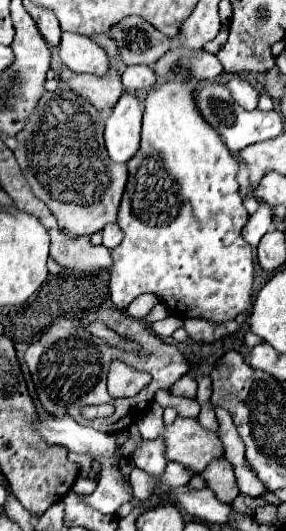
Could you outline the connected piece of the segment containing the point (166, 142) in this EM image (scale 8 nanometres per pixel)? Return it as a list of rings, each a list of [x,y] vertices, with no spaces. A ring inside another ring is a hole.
[[[176,67],[170,77],[164,83],[158,83],[144,99],[144,119],[142,119],[142,139],[140,139],[140,149],[138,153],[126,163],[128,167],[128,183],[122,195],[122,203],[120,203],[120,211],[118,211],[118,225],[124,231],[124,239],[118,247],[114,247],[112,253],[112,269],[110,269],[110,297],[112,303],[124,311],[138,295],[142,293],[154,293],[160,297],[162,303],[166,303],[172,311],[172,315],[178,315],[182,319],[190,319],[190,317],[202,317],[214,323],[222,323],[222,321],[230,321],[236,319],[236,315],[240,313],[250,313],[252,307],[252,271],[254,271],[254,263],[252,263],[252,247],[242,239],[242,227],[248,221],[248,213],[242,205],[242,197],[238,193],[238,181],[236,181],[236,173],[238,173],[238,161],[230,155],[230,151],[226,149],[222,137],[218,137],[218,133],[214,133],[214,129],[210,129],[210,125],[206,125],[206,121],[202,121],[202,115],[198,113],[196,101],[194,101],[194,93],[198,91],[198,85],[192,81],[190,73],[182,67]],[[178,301],[184,303],[188,307],[186,313],[178,311]]]

